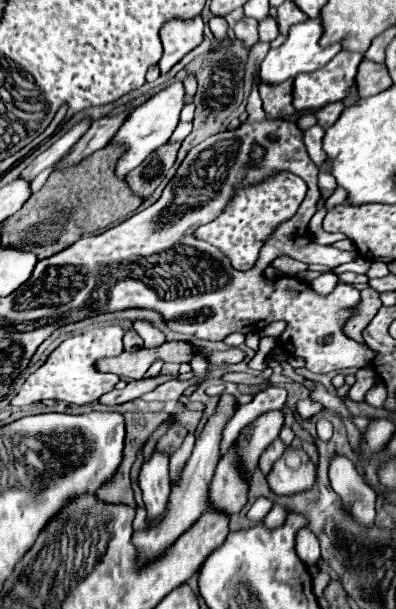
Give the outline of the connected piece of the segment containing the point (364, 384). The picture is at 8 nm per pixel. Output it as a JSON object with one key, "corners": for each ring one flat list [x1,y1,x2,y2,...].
{"corners":[[362,366,356,372,356,384,350,388,348,398,354,402,364,401,366,393,374,386,375,380,374,370,370,366]]}

